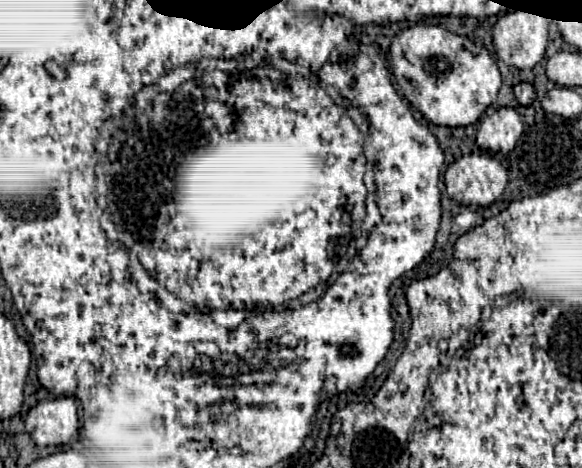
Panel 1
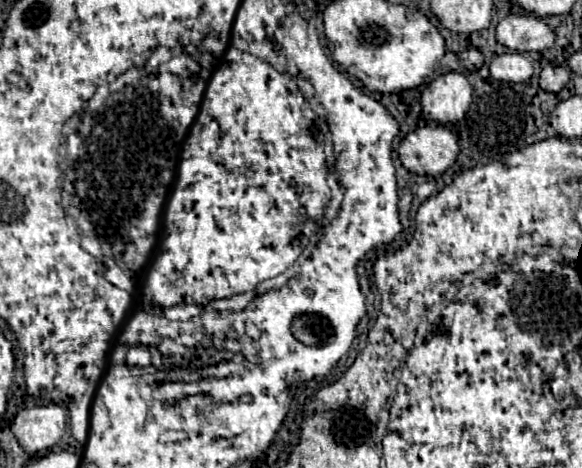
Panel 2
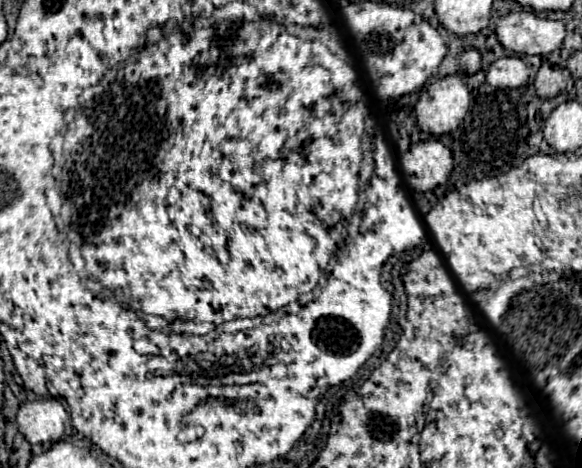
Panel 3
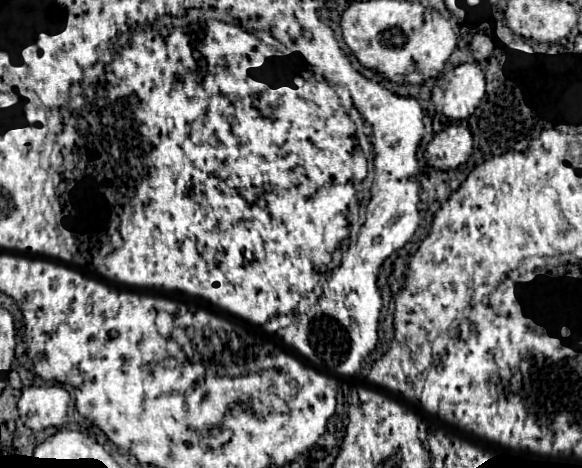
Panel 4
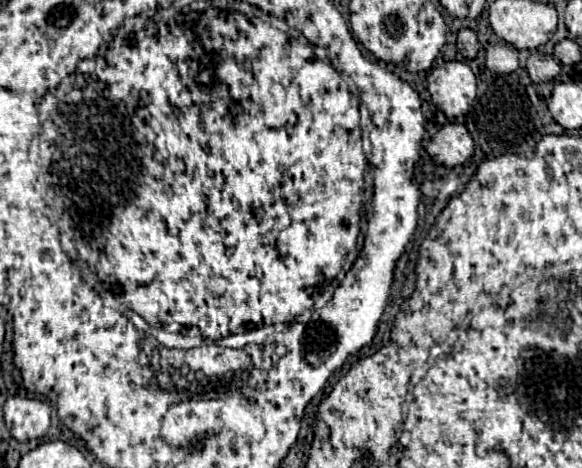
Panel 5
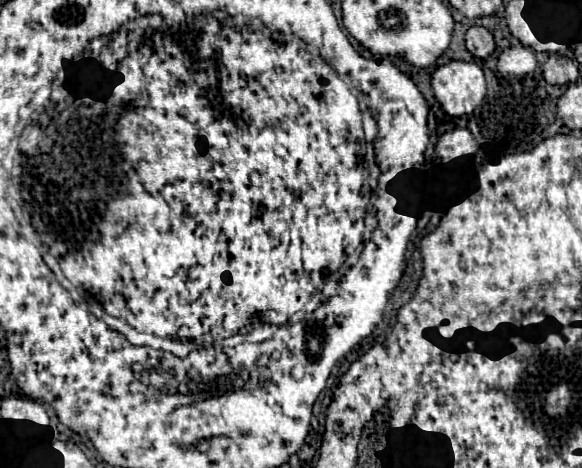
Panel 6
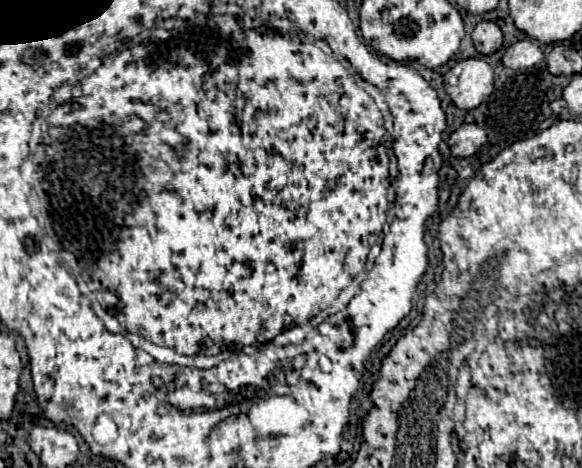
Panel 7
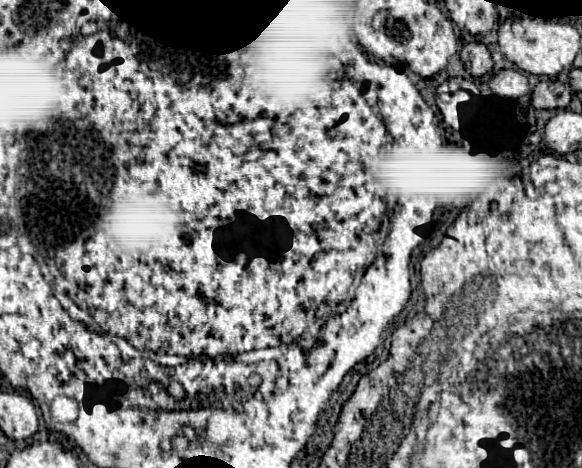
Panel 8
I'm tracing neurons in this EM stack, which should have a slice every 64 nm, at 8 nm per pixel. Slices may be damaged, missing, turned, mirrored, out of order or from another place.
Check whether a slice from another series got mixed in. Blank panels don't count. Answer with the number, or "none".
none

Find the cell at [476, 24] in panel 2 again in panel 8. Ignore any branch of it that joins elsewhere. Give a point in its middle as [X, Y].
[470, 4]

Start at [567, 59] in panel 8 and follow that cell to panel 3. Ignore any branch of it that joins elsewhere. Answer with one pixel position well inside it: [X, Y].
[524, 32]

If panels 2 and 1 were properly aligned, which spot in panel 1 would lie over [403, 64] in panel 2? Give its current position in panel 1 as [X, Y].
[463, 93]

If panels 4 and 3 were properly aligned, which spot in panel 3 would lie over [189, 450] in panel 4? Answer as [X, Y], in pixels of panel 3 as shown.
[167, 450]

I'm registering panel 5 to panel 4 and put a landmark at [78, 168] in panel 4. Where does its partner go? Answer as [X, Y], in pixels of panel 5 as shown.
[73, 155]

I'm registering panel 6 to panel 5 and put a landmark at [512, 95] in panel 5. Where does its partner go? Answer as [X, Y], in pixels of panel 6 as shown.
[522, 97]

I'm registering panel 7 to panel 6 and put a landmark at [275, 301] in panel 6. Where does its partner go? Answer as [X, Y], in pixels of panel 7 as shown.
[296, 297]

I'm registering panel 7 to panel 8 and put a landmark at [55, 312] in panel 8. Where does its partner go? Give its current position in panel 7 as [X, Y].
[95, 335]

